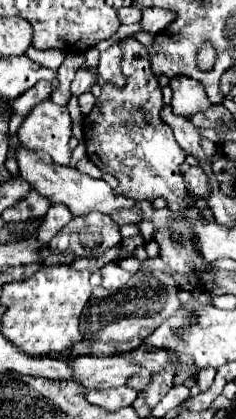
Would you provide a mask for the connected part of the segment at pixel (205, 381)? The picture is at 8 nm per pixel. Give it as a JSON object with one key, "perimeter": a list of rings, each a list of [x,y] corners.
{"perimeter":[[[201,368],[201,370],[197,372],[197,382],[199,382],[201,392],[205,392],[205,390],[211,386],[213,378],[215,378],[215,368]]]}

